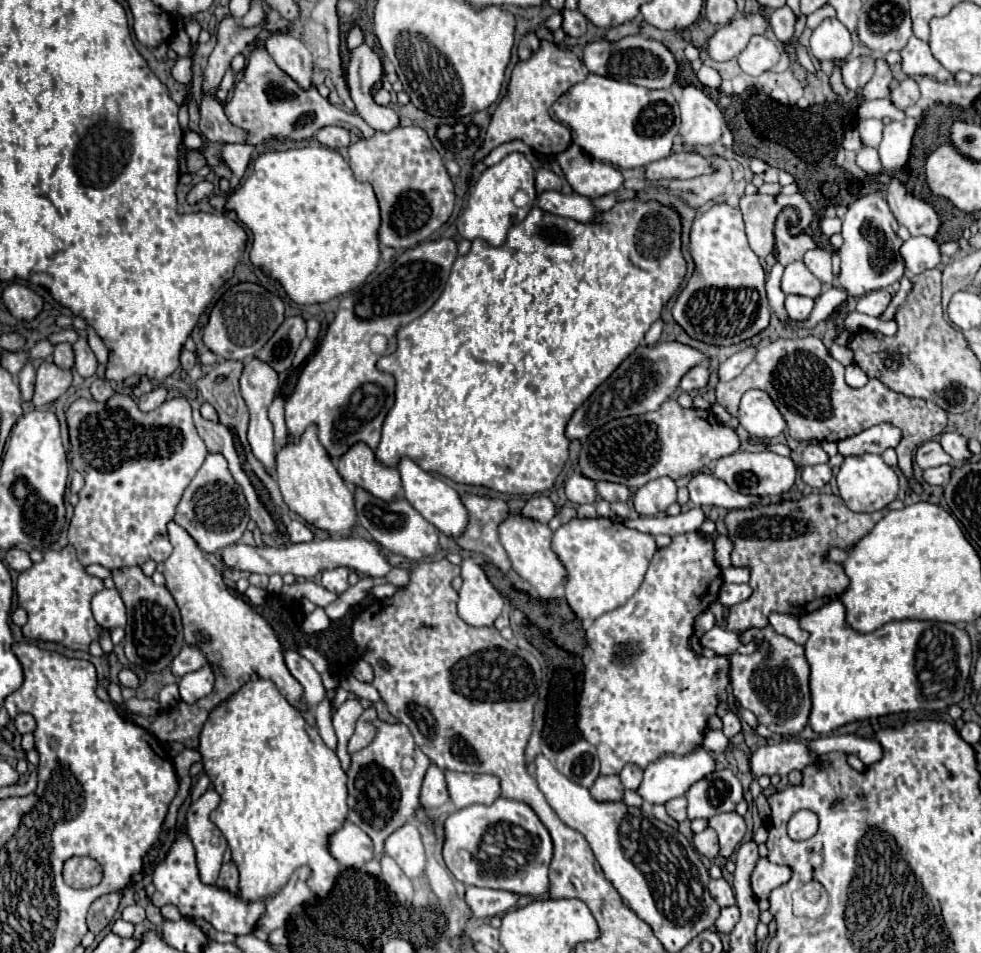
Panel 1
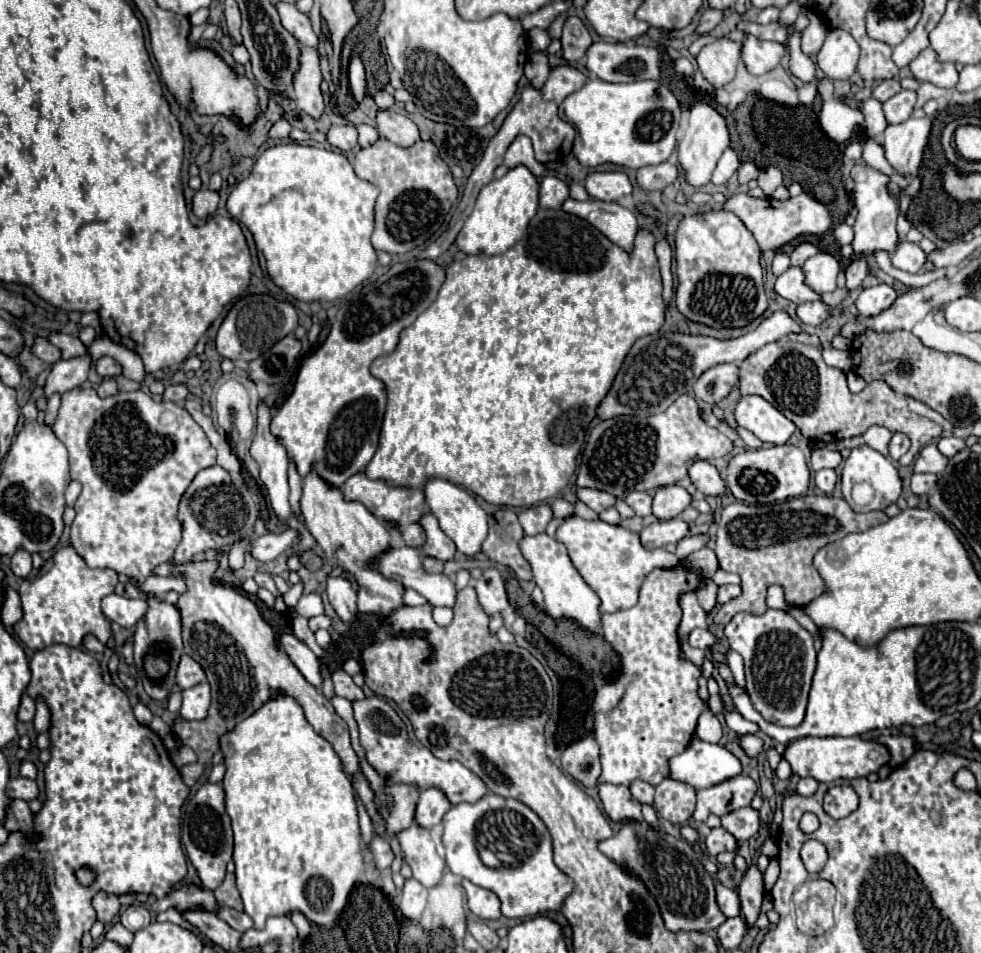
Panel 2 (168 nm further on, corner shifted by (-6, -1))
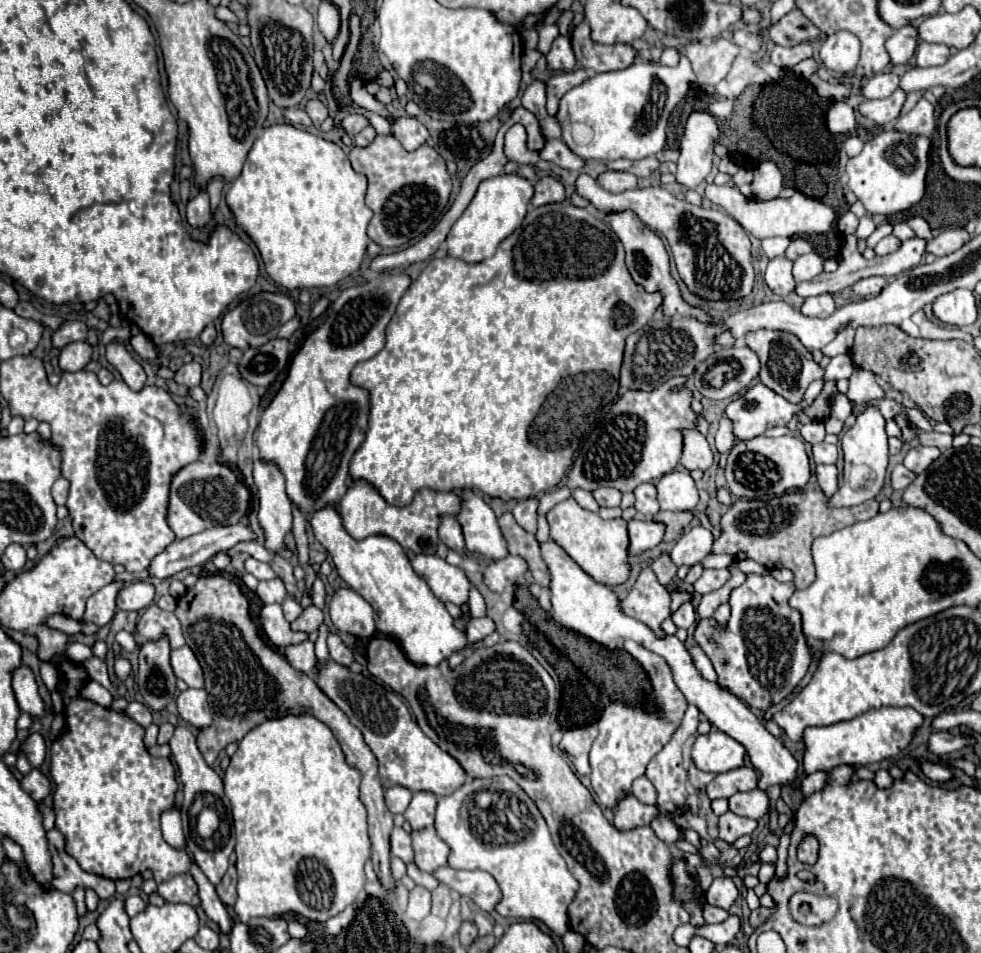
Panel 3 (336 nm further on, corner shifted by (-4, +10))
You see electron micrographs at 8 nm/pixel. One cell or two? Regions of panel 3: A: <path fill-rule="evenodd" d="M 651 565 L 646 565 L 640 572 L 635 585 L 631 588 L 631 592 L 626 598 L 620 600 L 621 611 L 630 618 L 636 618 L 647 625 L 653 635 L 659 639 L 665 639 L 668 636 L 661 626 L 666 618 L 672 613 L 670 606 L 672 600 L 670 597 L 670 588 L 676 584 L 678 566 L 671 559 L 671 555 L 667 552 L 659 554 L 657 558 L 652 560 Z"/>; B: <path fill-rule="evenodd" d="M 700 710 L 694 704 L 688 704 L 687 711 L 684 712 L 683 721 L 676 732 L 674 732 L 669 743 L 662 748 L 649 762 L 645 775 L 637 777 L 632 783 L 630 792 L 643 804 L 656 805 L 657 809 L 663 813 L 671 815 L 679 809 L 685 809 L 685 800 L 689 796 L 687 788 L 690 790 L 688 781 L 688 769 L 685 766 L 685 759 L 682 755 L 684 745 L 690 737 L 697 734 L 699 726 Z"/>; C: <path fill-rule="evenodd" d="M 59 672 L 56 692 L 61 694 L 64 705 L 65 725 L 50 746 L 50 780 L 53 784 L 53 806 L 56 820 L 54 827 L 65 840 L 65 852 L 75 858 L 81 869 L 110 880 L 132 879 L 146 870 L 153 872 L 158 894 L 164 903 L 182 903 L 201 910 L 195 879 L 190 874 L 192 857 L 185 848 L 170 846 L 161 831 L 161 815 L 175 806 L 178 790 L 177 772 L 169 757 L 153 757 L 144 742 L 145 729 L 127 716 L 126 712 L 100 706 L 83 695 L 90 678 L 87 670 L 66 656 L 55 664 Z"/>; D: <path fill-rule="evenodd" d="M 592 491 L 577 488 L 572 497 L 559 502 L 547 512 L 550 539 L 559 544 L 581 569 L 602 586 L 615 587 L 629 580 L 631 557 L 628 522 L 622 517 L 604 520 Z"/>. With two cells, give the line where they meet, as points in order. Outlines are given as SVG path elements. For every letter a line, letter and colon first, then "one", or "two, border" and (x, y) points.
A: two, border (650, 566), (656, 578), (669, 588)
B: two, border (643, 775), (652, 784), (656, 794), (656, 804)
C: two, border (189, 873), (179, 873), (158, 885)
D: two, border (571, 497), (586, 509), (598, 512)

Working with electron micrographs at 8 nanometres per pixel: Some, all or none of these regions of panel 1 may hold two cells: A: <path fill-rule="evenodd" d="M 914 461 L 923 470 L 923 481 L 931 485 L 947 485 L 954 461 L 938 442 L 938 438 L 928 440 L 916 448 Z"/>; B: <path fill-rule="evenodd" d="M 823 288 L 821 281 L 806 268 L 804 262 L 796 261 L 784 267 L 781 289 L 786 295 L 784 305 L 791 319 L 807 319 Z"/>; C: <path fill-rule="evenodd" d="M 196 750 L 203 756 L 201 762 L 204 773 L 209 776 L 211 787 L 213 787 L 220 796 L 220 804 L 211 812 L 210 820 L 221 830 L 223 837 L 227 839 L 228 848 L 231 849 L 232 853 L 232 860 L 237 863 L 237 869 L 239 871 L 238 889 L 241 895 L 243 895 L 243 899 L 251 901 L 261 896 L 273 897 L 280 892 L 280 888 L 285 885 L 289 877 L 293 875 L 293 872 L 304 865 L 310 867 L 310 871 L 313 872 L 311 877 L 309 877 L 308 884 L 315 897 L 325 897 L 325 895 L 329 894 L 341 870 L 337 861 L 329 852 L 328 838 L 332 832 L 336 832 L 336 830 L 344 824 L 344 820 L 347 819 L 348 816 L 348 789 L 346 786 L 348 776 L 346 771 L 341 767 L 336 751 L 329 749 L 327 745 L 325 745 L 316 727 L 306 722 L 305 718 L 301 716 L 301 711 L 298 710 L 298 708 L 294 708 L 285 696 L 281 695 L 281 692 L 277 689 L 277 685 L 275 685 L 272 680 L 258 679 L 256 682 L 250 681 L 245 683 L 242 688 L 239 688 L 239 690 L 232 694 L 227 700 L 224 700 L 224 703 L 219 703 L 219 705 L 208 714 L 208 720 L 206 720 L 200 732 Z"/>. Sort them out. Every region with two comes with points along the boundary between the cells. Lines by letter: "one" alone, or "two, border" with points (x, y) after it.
A: two, border (953, 465), (942, 463), (928, 467), (923, 471)
B: two, border (786, 295), (804, 295), (814, 300)
C: one

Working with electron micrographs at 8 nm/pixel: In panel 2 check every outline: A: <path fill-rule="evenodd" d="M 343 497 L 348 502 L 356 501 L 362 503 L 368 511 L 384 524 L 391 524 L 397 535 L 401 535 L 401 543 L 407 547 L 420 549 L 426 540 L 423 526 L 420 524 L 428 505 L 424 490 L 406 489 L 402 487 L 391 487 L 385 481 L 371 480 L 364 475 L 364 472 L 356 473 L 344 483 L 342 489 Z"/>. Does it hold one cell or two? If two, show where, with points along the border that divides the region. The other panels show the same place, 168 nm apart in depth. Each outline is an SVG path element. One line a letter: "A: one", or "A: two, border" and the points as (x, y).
A: one

